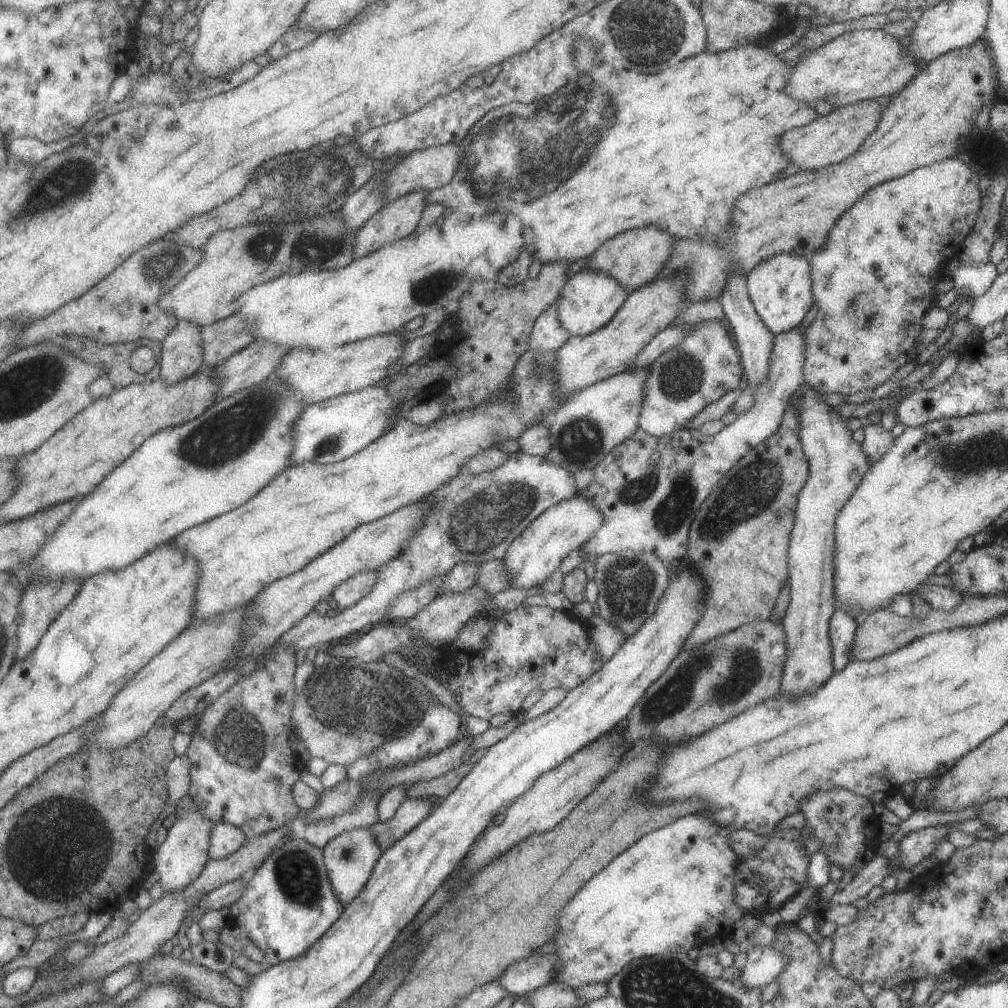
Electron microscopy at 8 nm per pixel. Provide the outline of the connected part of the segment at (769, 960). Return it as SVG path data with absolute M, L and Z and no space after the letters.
M743 946L746 953L744 967L740 970L739 980L744 987L762 989L781 972L786 959L771 946Z

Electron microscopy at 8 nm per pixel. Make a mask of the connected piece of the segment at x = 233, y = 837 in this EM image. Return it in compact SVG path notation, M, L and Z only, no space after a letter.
M215 823L208 840L208 858L221 860L233 854L245 841L243 831L229 823Z

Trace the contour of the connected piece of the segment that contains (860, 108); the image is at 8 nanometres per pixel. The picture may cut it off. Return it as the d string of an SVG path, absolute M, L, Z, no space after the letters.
M876 99L868 101L857 101L856 103L834 108L830 113L824 116L818 116L806 125L795 127L785 131L779 139L779 148L790 158L790 164L796 164L798 170L817 170L825 168L827 165L832 165L841 162L848 156L851 156L855 150L861 146L861 143L866 139L868 134L871 134L879 124L882 108L879 107Z

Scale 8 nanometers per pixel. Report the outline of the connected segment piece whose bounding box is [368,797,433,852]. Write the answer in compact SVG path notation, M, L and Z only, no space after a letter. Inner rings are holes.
M431 797L425 799L405 798L386 821L375 821L368 830L374 838L374 843L383 852L396 840L407 834L418 822L421 822L430 812L433 804Z

